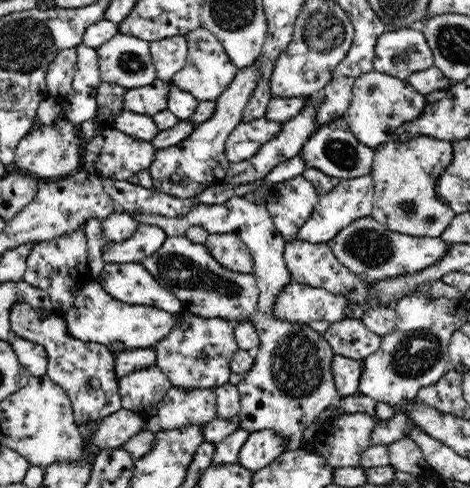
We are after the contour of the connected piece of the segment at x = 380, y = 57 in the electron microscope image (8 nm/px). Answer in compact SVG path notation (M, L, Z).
M416 26L382 32L376 40L374 53L373 71L400 80L435 66L434 55Z

